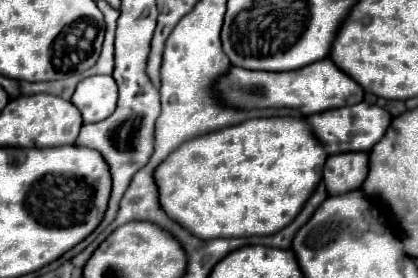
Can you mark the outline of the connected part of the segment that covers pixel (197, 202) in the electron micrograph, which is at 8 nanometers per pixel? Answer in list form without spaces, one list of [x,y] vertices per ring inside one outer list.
[[[260,117],[182,143],[158,165],[154,179],[160,189],[162,209],[194,237],[272,235],[290,225],[312,197],[322,181],[326,159],[326,145],[318,141],[304,117]]]

